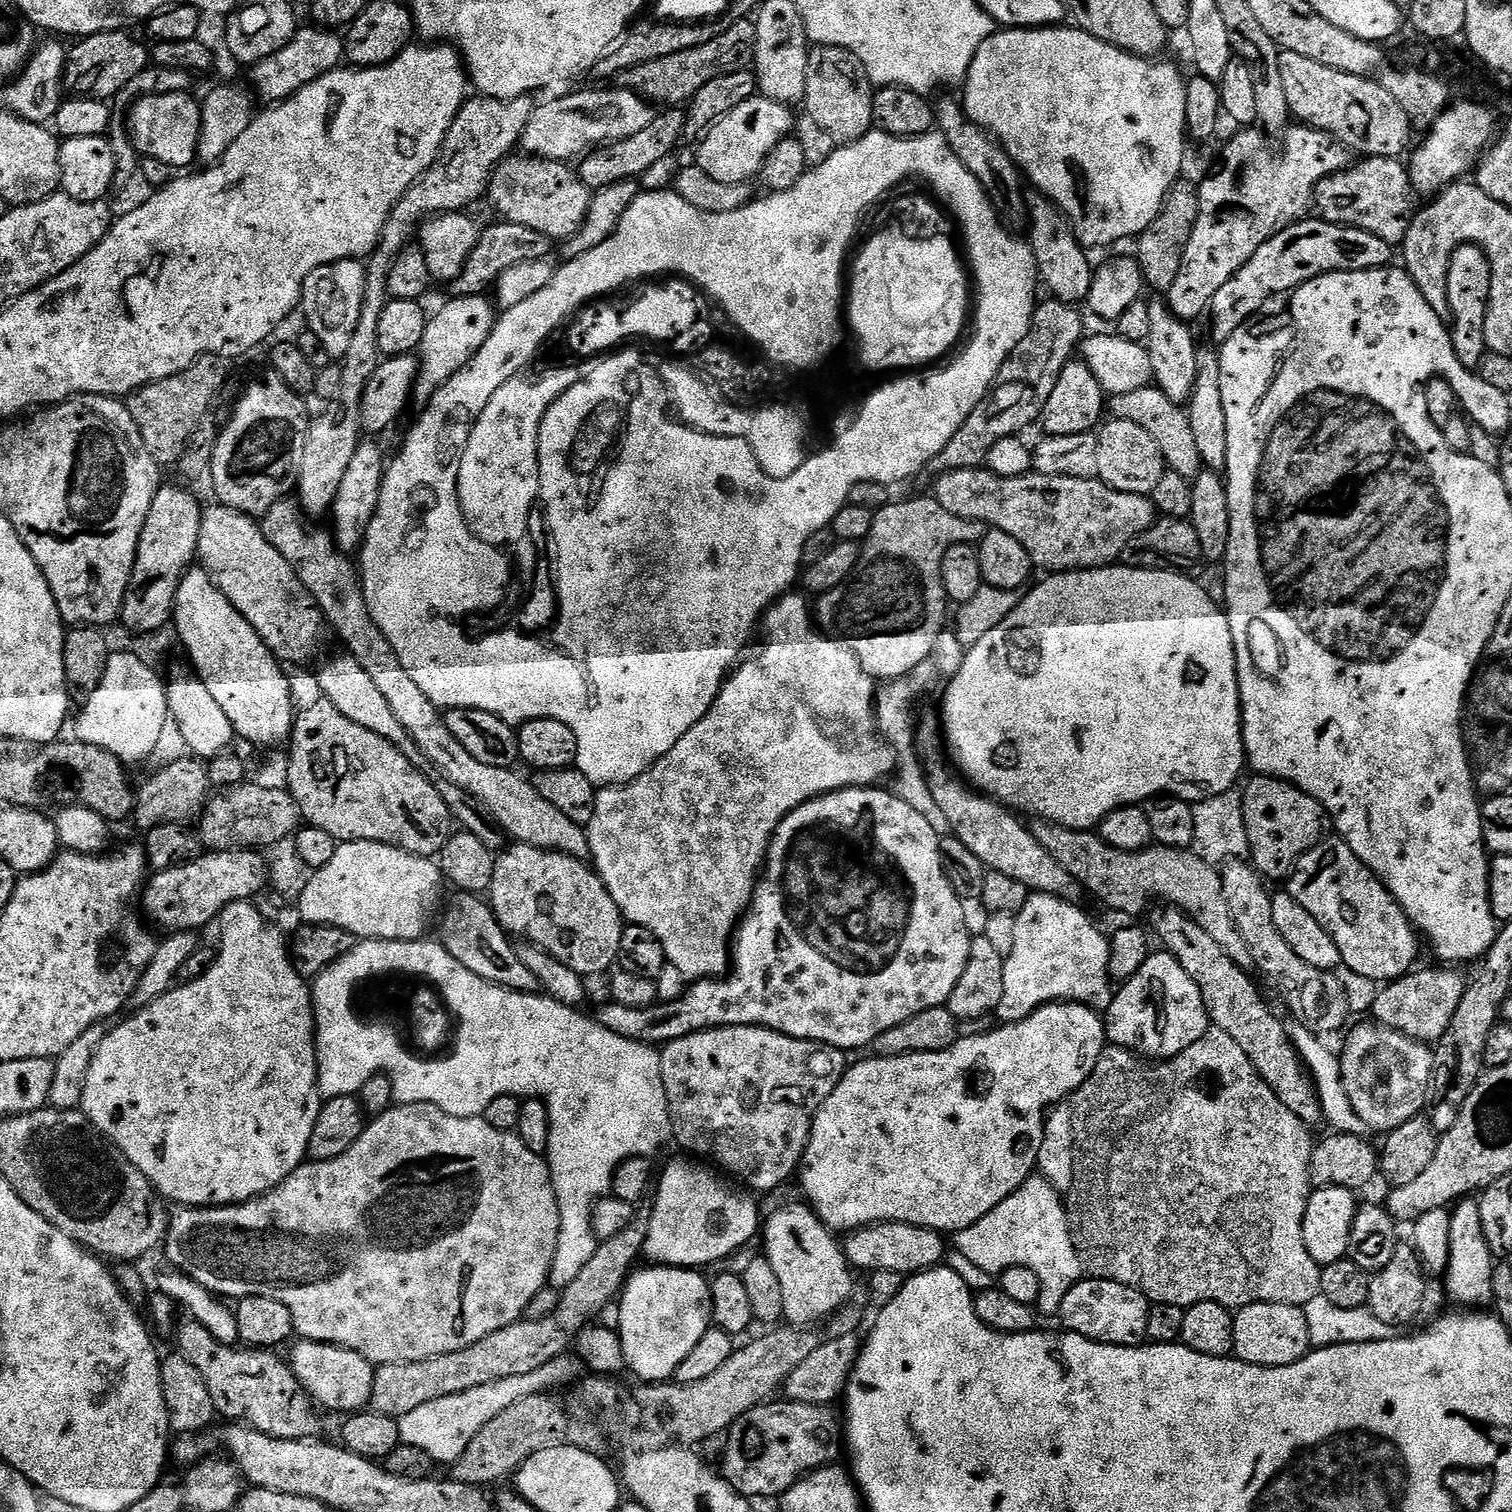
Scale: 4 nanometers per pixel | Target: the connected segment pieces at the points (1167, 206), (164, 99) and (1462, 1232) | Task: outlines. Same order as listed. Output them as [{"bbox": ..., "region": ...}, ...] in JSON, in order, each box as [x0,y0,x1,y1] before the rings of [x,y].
[{"bbox":[1134,178,1200,293],"region":[[[1187,178],[1181,179],[1172,187],[1168,197],[1164,199],[1164,209],[1156,216],[1156,220],[1145,232],[1140,233],[1134,256],[1139,261],[1141,274],[1144,276],[1144,283],[1149,289],[1157,288],[1157,293],[1167,293],[1170,286],[1174,286],[1174,278],[1178,278],[1178,270],[1182,270],[1182,254],[1186,250],[1186,242],[1190,242],[1190,234],[1194,222],[1200,213],[1200,197],[1195,183],[1191,184]]]},{"bbox":[126,92,201,170],"region":[[[168,92],[165,96],[144,96],[127,109],[126,131],[132,145],[141,157],[158,158],[173,170],[188,170],[197,163],[196,151],[200,137],[201,101],[191,100],[191,95]]]},{"bbox":[1448,1198,1494,1310],"region":[[[1465,1198],[1455,1205],[1450,1212],[1450,1242],[1448,1243],[1448,1292],[1457,1300],[1457,1305],[1476,1310],[1492,1303],[1492,1269],[1494,1257],[1482,1234],[1480,1205],[1475,1199]]]}]

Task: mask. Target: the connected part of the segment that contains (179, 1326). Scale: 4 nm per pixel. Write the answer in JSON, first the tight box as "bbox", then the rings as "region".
{"bbox":[175,1318,324,1440],"region":[[[191,1318],[181,1319],[175,1325],[175,1340],[180,1347],[177,1348],[179,1355],[186,1357],[196,1367],[198,1374],[202,1374],[202,1382],[206,1382],[206,1390],[210,1390],[210,1398],[214,1398],[217,1413],[221,1417],[225,1416],[225,1421],[239,1422],[279,1440],[315,1440],[321,1435],[320,1431],[324,1428],[320,1421],[321,1413],[314,1407],[312,1397],[304,1391],[291,1367],[285,1361],[283,1364],[275,1351],[223,1344],[214,1338],[214,1334],[210,1334],[210,1330],[206,1330],[206,1326],[202,1326],[202,1322]]]}

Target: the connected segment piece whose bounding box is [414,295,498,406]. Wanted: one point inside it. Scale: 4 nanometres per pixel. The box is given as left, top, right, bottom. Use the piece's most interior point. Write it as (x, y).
(454, 334)

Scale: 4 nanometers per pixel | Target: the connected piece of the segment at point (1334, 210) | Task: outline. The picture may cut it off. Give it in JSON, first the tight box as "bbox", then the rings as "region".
{"bbox":[1315,156,1418,245],"region":[[[1374,156],[1360,163],[1343,172],[1335,172],[1316,184],[1315,211],[1320,211],[1317,213],[1332,224],[1361,228],[1374,234],[1374,238],[1382,238],[1382,242],[1403,245],[1418,215],[1418,193],[1412,186],[1412,177],[1405,161],[1394,156]]]}

